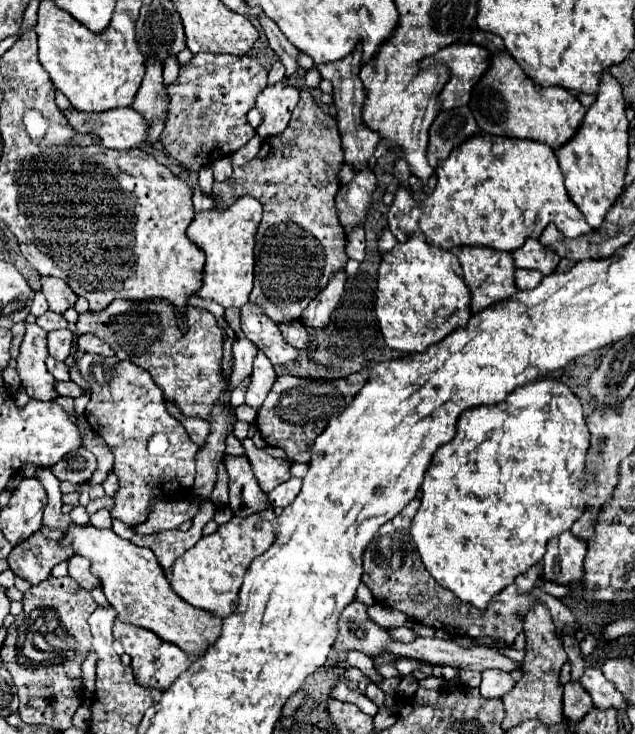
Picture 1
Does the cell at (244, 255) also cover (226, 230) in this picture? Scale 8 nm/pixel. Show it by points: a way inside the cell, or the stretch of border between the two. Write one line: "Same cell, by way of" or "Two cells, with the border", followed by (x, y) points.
Same cell, by way of (238, 242)

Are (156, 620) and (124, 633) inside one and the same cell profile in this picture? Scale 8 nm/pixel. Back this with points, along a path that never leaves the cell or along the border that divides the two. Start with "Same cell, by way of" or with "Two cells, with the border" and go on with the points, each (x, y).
Two cells, with the border (117, 621), (146, 628), (146, 630), (160, 636), (162, 640), (176, 644), (184, 652), (195, 657)

